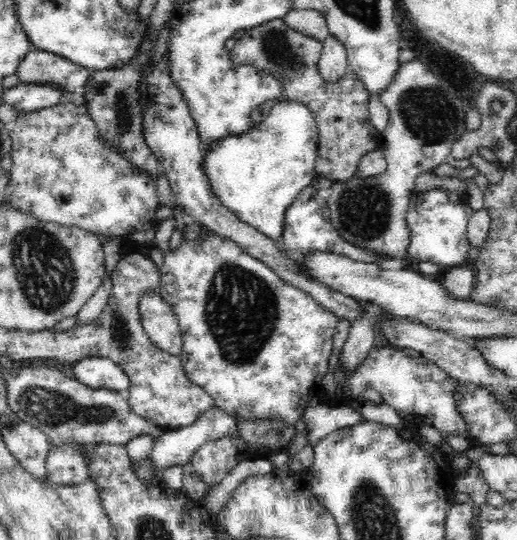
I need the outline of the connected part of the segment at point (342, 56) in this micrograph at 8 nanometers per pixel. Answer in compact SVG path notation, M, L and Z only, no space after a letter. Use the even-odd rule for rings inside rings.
M327 35L321 56L318 60L319 73L324 80L333 82L339 80L348 70L348 56L345 45L339 41L339 37Z

